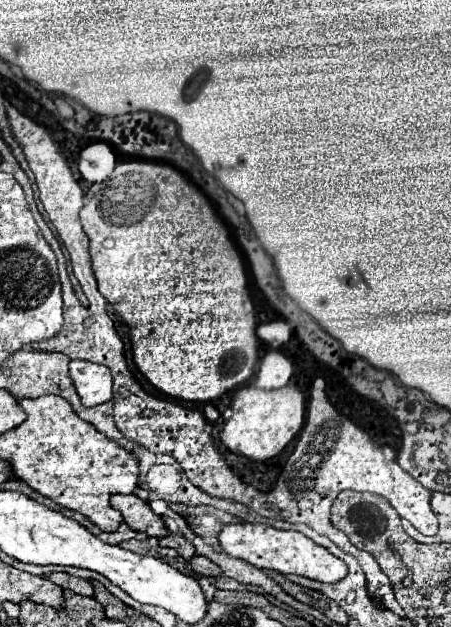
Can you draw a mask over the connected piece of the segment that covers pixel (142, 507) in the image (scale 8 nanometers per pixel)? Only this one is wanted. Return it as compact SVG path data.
M113 494L111 498L111 506L115 510L119 510L123 514L123 522L131 526L131 530L135 532L143 532L147 536L165 536L167 528L161 520L161 516L157 516L149 504L141 498L137 498L135 494Z

